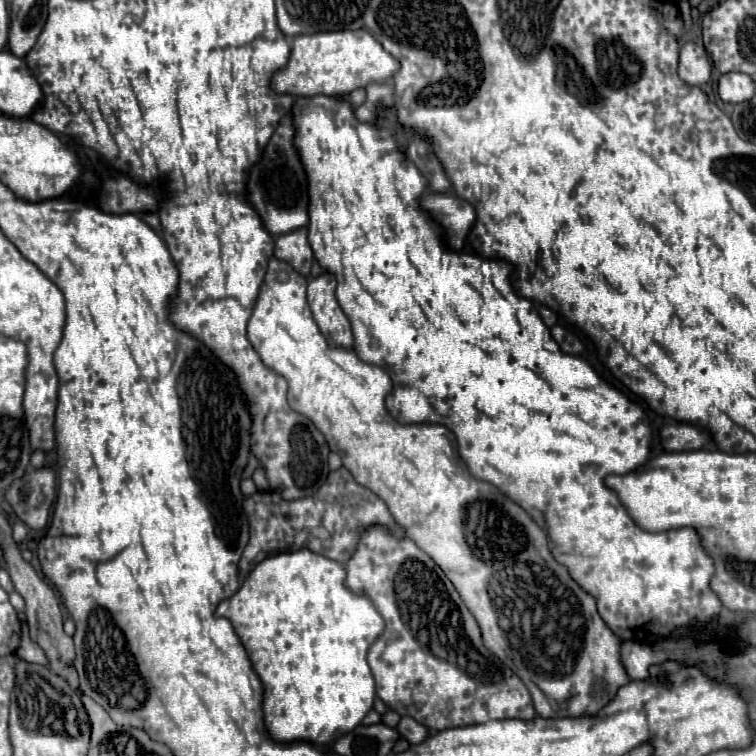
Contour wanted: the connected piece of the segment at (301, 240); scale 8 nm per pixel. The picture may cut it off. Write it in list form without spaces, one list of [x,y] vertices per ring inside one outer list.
[[[299,228],[275,238],[275,258],[293,266],[301,276],[309,276],[313,252],[307,242],[307,228]]]

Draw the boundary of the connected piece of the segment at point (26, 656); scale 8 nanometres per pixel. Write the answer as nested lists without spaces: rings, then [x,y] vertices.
[[[23,636],[21,644],[19,644],[19,648],[17,648],[17,654],[19,654],[25,662],[49,666],[49,660],[45,658],[45,654],[43,654],[43,652],[37,652],[37,644],[35,644],[35,642],[27,642],[27,636]]]

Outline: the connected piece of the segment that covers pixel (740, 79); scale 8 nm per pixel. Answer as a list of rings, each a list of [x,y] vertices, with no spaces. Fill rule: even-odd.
[[[729,72],[719,78],[719,98],[723,102],[741,104],[755,96],[755,84],[751,76],[745,76],[741,72]]]

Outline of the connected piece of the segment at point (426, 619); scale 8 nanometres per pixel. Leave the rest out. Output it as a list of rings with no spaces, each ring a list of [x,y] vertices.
[[[371,528],[363,532],[357,552],[347,564],[345,584],[353,592],[365,592],[385,620],[385,632],[369,648],[367,662],[375,676],[377,696],[385,704],[391,704],[391,710],[399,712],[401,716],[415,718],[427,726],[431,734],[497,718],[529,720],[535,716],[527,686],[511,668],[507,668],[485,648],[479,624],[463,604],[451,580],[413,540],[397,540],[389,532],[383,532],[383,528]]]

